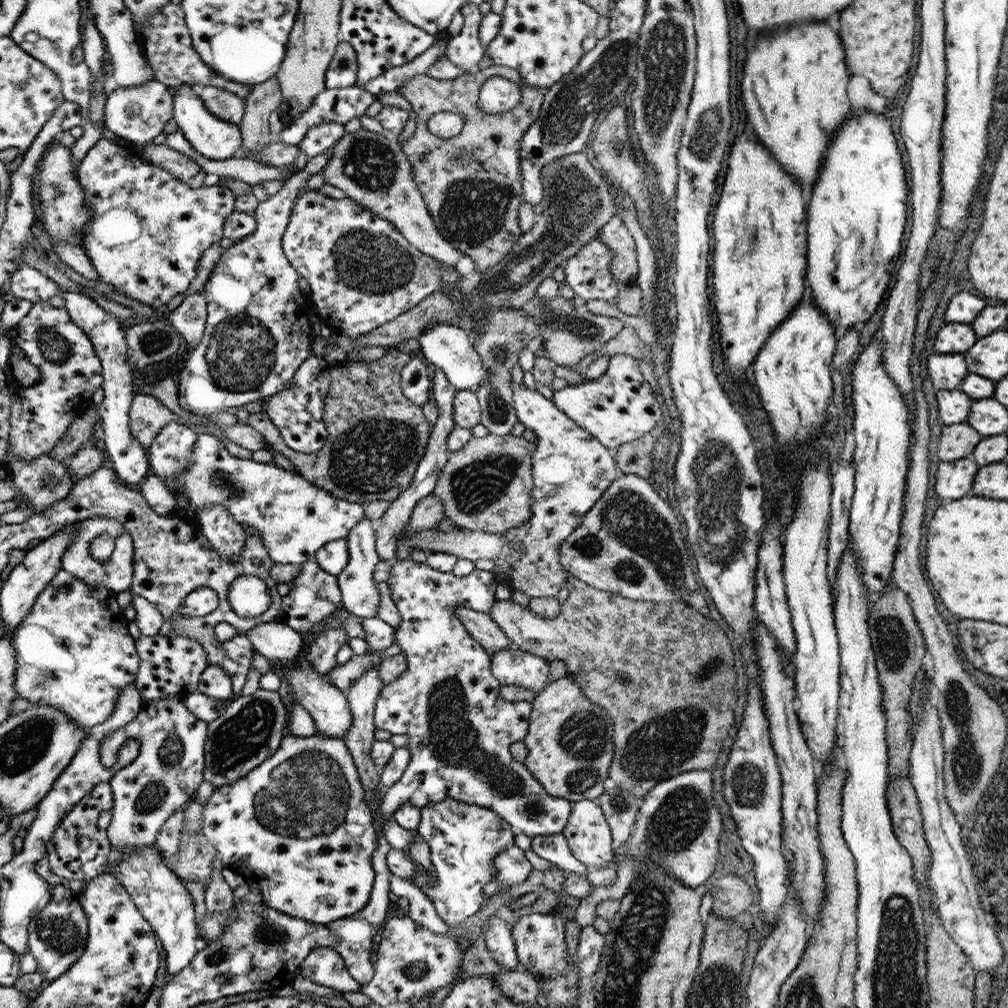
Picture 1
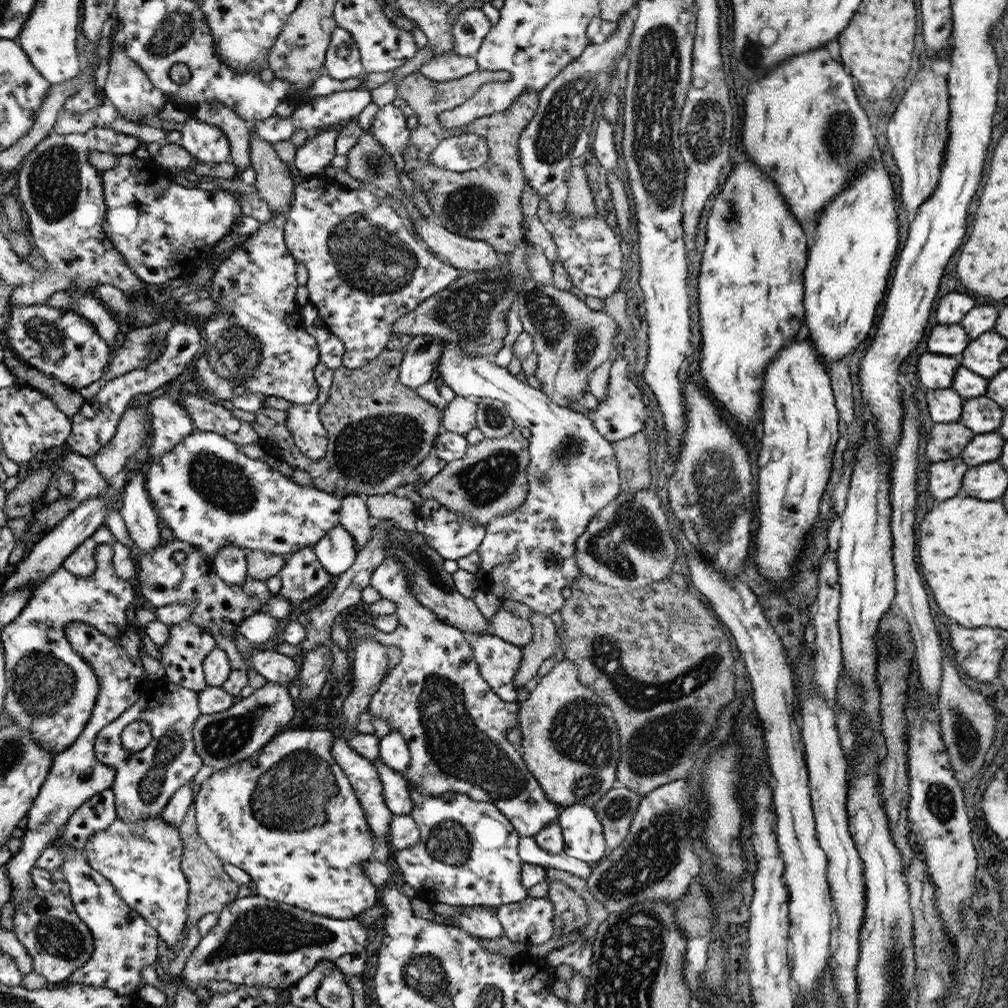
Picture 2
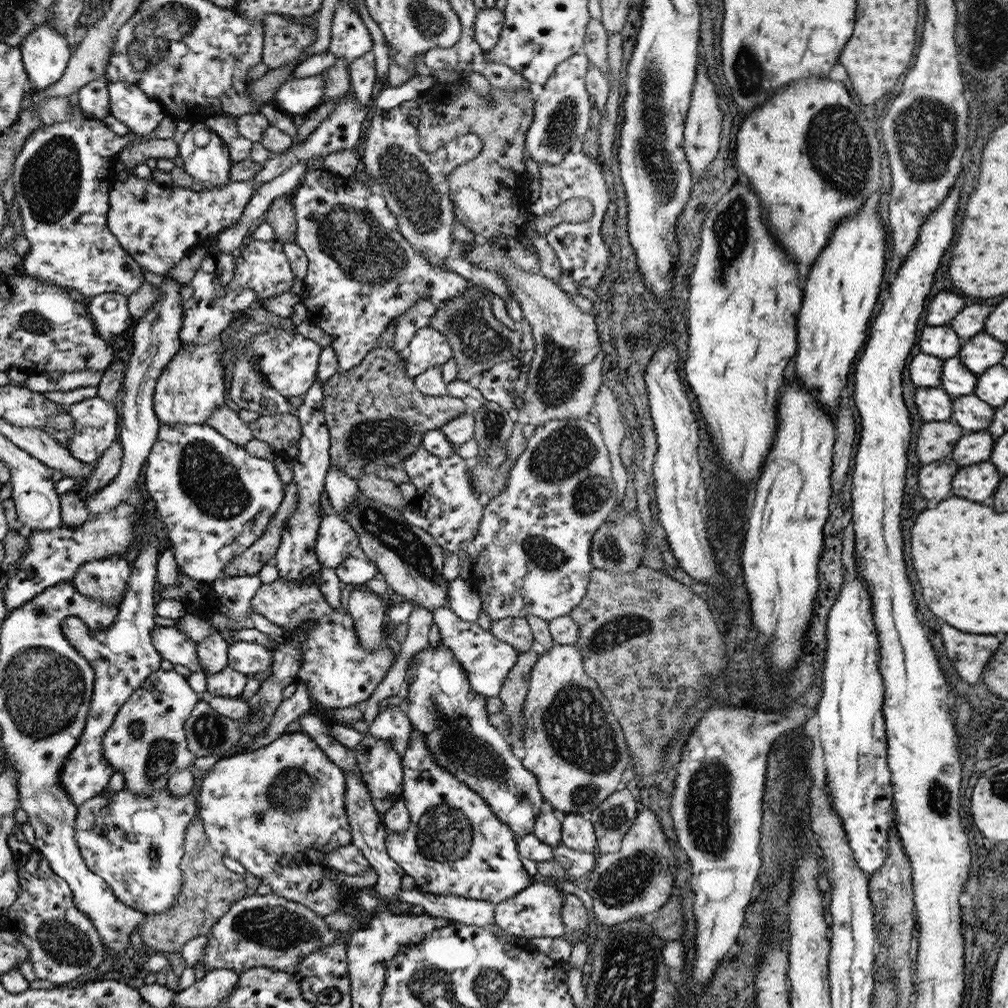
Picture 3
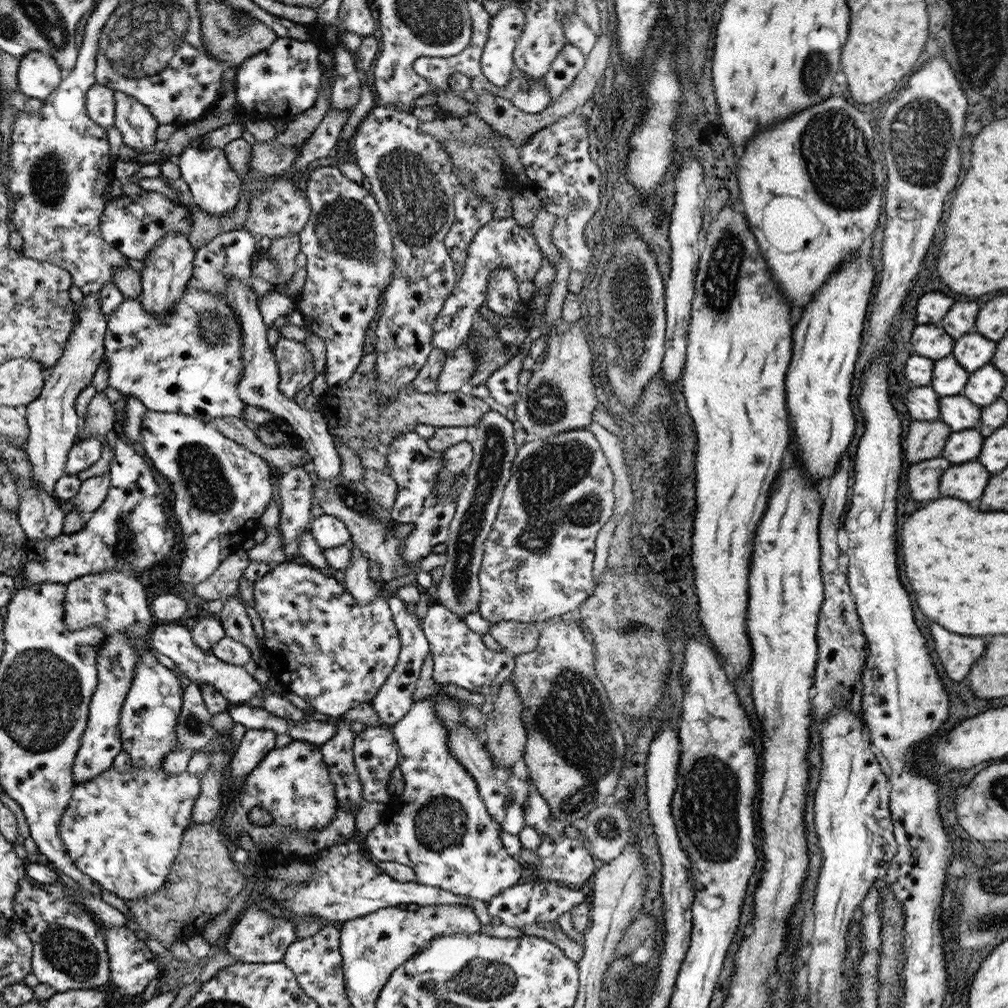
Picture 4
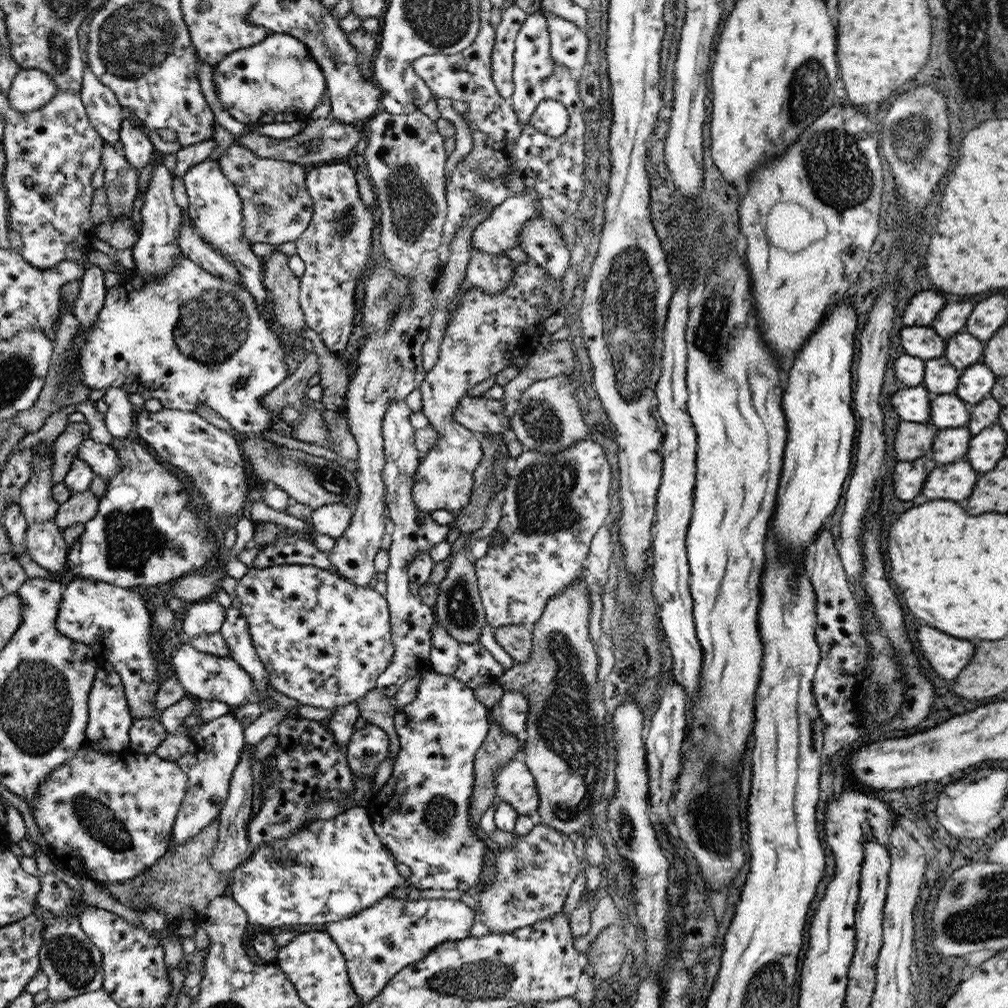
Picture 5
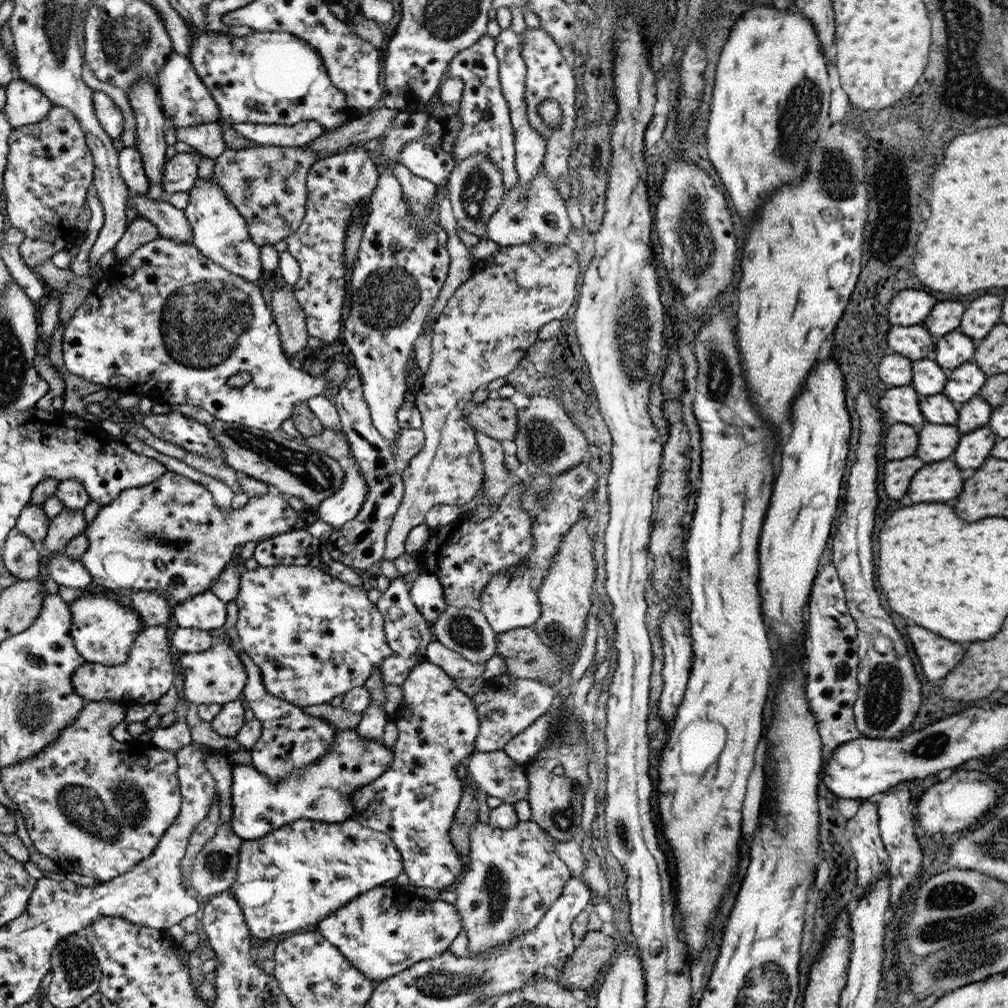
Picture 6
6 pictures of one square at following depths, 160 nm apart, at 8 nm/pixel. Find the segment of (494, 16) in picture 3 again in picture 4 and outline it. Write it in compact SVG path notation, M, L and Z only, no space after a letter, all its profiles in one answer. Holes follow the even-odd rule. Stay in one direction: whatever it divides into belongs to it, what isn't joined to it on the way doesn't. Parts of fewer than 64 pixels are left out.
M514 4L502 8L490 18L486 46L481 56L481 69L496 86L506 86L511 79L511 72L516 68L513 63L514 48L525 24L524 13Z

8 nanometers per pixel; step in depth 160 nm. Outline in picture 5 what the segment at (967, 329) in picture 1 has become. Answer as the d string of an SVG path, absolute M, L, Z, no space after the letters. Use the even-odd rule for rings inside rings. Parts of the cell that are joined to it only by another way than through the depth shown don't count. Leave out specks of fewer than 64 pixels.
M930 326L906 327L902 330L901 339L905 354L921 358L922 361L945 354L946 340Z

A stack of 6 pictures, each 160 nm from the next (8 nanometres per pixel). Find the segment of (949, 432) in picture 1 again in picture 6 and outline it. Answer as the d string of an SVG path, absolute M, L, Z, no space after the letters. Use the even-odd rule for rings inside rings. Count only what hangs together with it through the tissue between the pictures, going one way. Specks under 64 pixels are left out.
M904 423L890 426L884 438L885 456L888 461L903 460L917 454L919 445L919 428Z

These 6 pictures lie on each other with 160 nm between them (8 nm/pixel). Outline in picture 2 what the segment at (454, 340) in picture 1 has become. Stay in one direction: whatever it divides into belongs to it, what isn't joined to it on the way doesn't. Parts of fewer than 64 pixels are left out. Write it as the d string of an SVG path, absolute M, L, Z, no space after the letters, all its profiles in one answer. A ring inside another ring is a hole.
M444 342L437 364L442 382L456 395L501 400L506 408L513 412L513 420L517 421L520 427L524 426L531 432L529 452L532 460L526 471L526 476L529 478L529 495L521 506L509 514L491 520L485 526L485 538L477 548L481 566L473 574L476 588L484 590L486 594L495 594L502 602L516 600L526 604L533 612L551 615L553 612L560 611L566 601L562 589L566 586L570 588L571 584L582 575L576 559L577 539L586 532L590 519L616 496L622 494L613 443L596 430L594 423L586 415L555 403L544 391L519 380L506 367L500 367L488 361L486 357L478 356L473 352L466 353L459 344Z

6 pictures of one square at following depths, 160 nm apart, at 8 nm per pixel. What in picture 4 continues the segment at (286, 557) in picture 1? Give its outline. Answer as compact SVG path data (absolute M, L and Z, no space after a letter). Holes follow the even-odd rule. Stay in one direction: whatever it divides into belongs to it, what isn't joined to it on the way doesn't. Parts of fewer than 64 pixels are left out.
M147 410L140 434L146 457L158 470L158 475L168 479L174 493L170 496L170 507L182 534L179 580L182 584L196 586L214 574L223 560L240 549L244 542L253 538L258 528L258 518L264 514L264 508L272 500L268 462L260 460L260 456L246 450L237 441L230 440L213 422L208 423L182 413Z

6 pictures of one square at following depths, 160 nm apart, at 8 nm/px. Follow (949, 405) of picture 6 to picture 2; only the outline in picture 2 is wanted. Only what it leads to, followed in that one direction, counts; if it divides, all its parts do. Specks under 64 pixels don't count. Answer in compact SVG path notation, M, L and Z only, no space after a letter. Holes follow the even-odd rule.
M986 395L964 399L958 422L976 435L994 432L1001 427L1004 410Z

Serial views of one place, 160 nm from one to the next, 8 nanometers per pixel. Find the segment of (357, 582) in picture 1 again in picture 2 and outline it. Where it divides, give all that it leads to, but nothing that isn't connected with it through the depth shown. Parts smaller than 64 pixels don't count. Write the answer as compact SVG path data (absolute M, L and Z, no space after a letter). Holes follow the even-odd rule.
M350 495L341 499L341 501L342 515L340 524L344 526L344 529L349 530L350 534L353 534L359 551L372 538L371 526L373 525L373 519L369 515L364 497Z

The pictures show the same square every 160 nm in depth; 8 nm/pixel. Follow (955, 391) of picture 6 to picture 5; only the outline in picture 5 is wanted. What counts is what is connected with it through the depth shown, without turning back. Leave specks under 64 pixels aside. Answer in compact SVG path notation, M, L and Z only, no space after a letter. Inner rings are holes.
M977 362L960 373L955 394L968 406L978 404L990 396L997 376L983 362Z

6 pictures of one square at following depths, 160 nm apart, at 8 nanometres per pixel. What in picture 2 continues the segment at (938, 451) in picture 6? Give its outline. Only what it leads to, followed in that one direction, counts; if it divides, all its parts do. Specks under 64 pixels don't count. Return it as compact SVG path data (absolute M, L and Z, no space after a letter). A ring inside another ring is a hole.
M998 431L975 435L973 440L965 445L960 458L968 466L998 461L1004 441L1005 438Z

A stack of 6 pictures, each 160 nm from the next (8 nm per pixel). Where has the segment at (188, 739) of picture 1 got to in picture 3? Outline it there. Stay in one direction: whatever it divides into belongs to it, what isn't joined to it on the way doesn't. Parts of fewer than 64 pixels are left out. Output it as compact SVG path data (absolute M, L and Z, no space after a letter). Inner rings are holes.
M159 668L156 672L152 672L143 681L142 686L136 689L132 696L120 707L113 723L102 738L102 754L115 767L115 770L124 775L125 788L130 792L146 797L157 794L157 792L168 787L171 776L177 774L183 768L188 768L194 762L196 755L188 746L188 732L186 732L185 724L201 697L201 694L193 689L188 678L184 675L179 674L174 669L164 670ZM134 723L138 723L143 728L140 738L136 738L136 734L133 734L131 726Z

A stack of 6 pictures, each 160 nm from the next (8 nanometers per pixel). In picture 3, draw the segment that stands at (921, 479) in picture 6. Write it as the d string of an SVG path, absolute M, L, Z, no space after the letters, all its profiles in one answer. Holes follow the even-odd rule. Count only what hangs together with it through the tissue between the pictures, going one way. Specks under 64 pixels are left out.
M985 461L972 464L968 468L960 468L960 472L952 479L952 494L962 496L974 502L988 500L1002 480L1002 473L994 467L994 463Z

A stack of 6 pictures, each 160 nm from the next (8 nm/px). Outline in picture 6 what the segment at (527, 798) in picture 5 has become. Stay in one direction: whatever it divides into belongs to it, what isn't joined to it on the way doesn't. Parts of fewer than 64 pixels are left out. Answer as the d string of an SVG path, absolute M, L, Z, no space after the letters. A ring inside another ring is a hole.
M476 749L463 763L468 770L468 778L472 778L488 796L496 796L508 804L517 800L527 803L525 767L514 763L503 749L494 752Z

